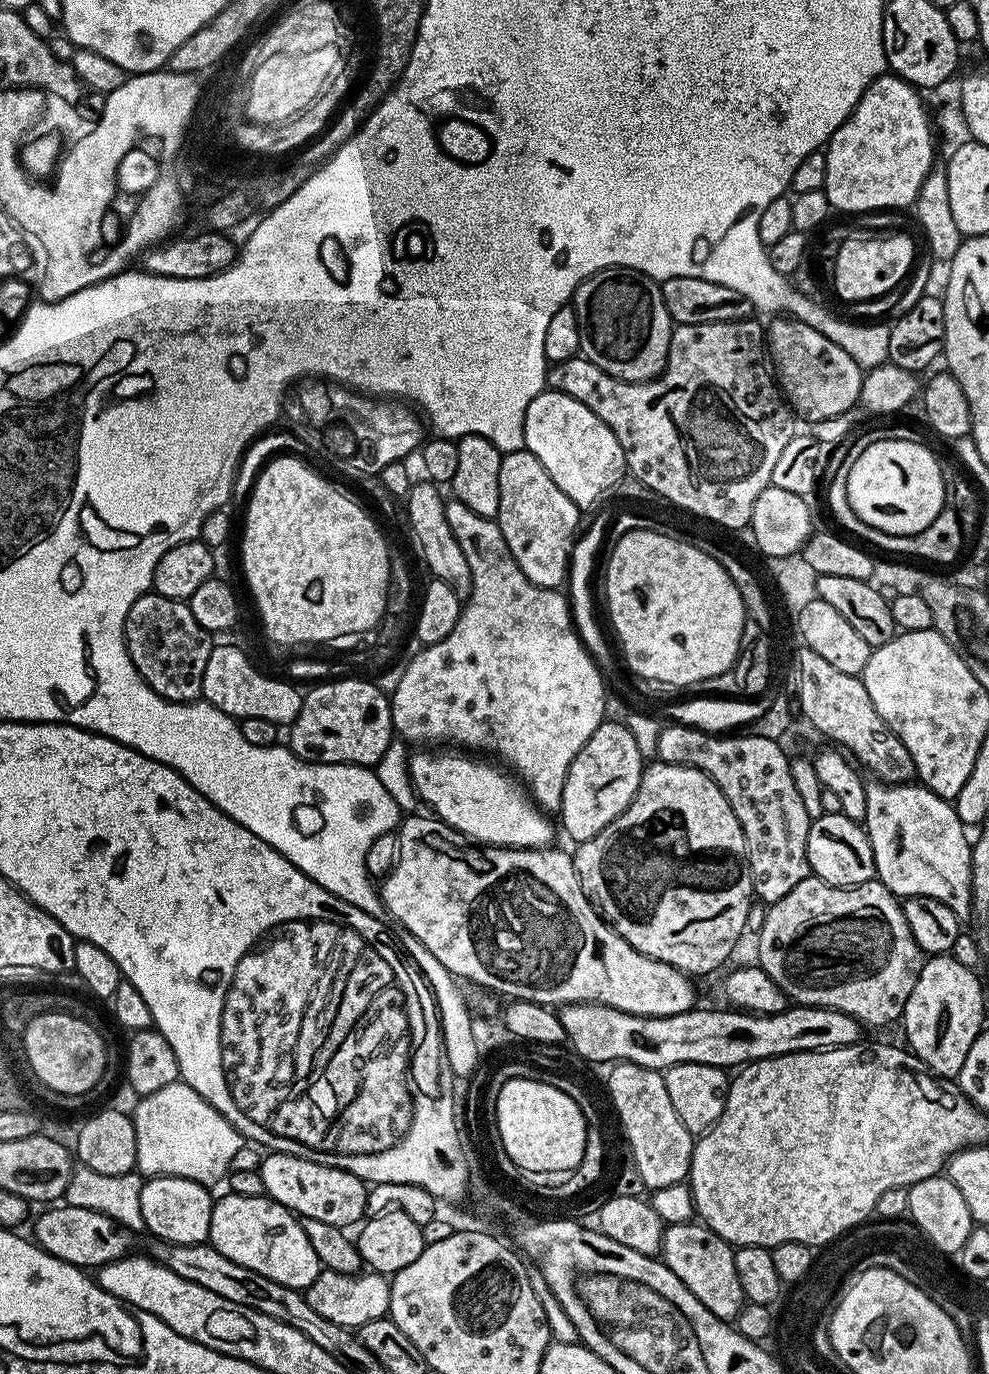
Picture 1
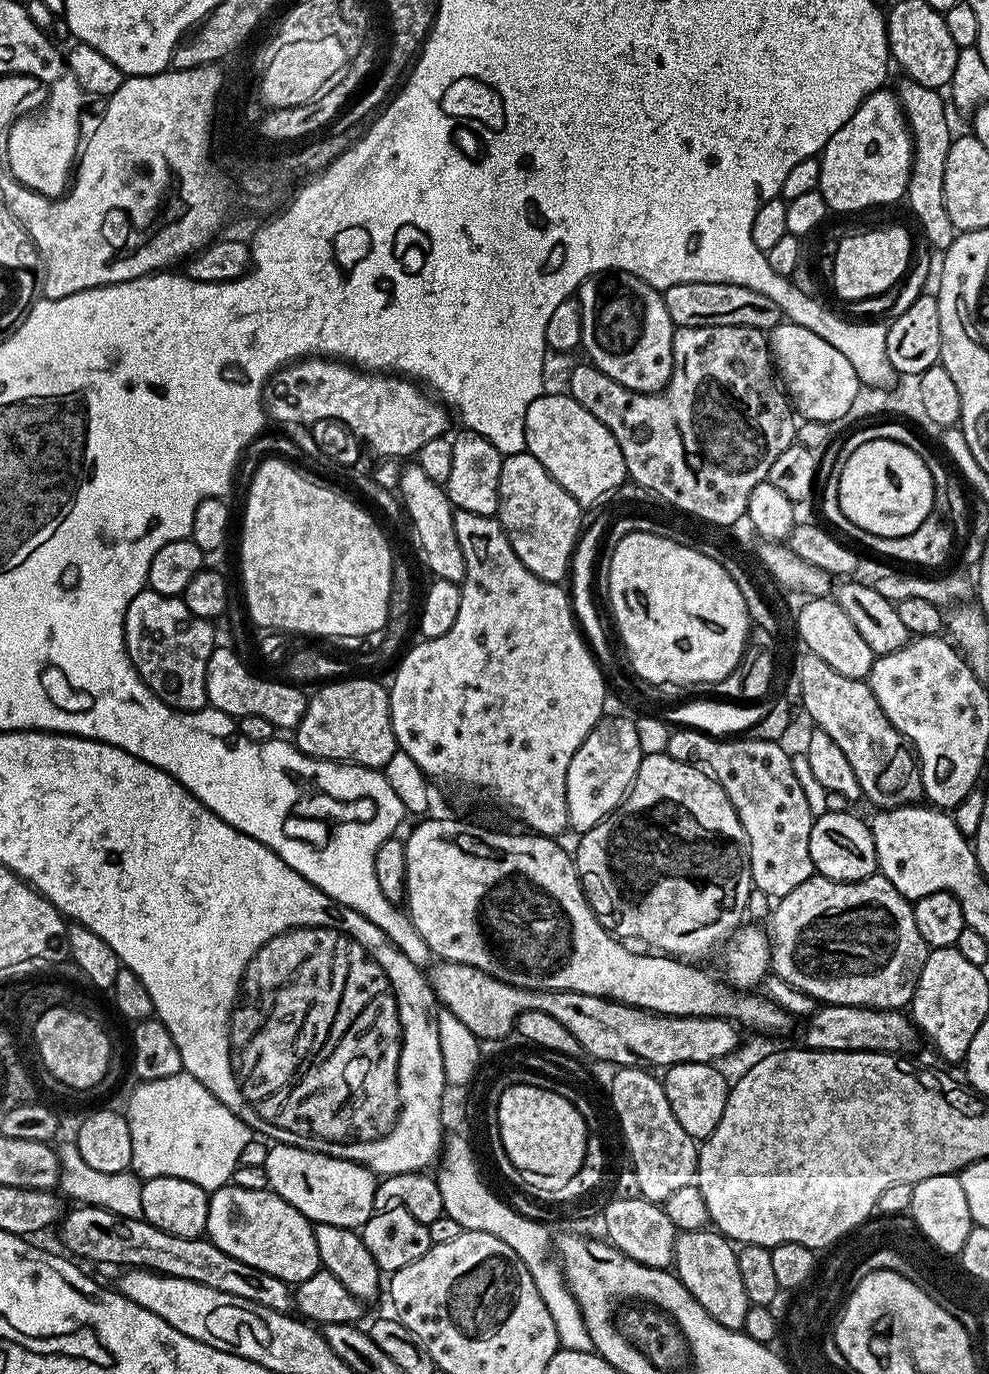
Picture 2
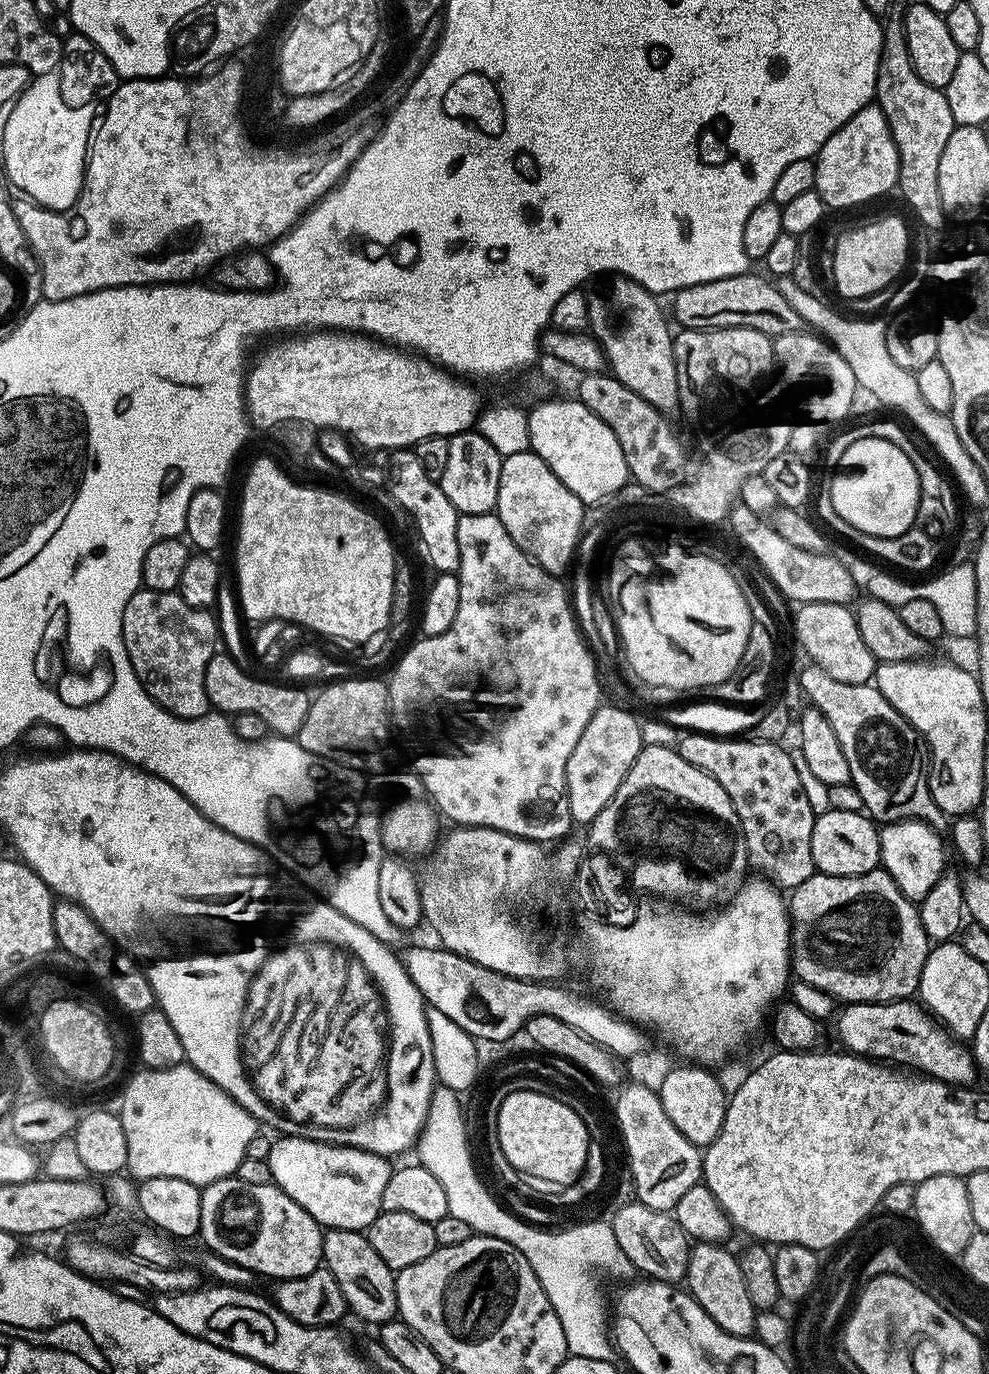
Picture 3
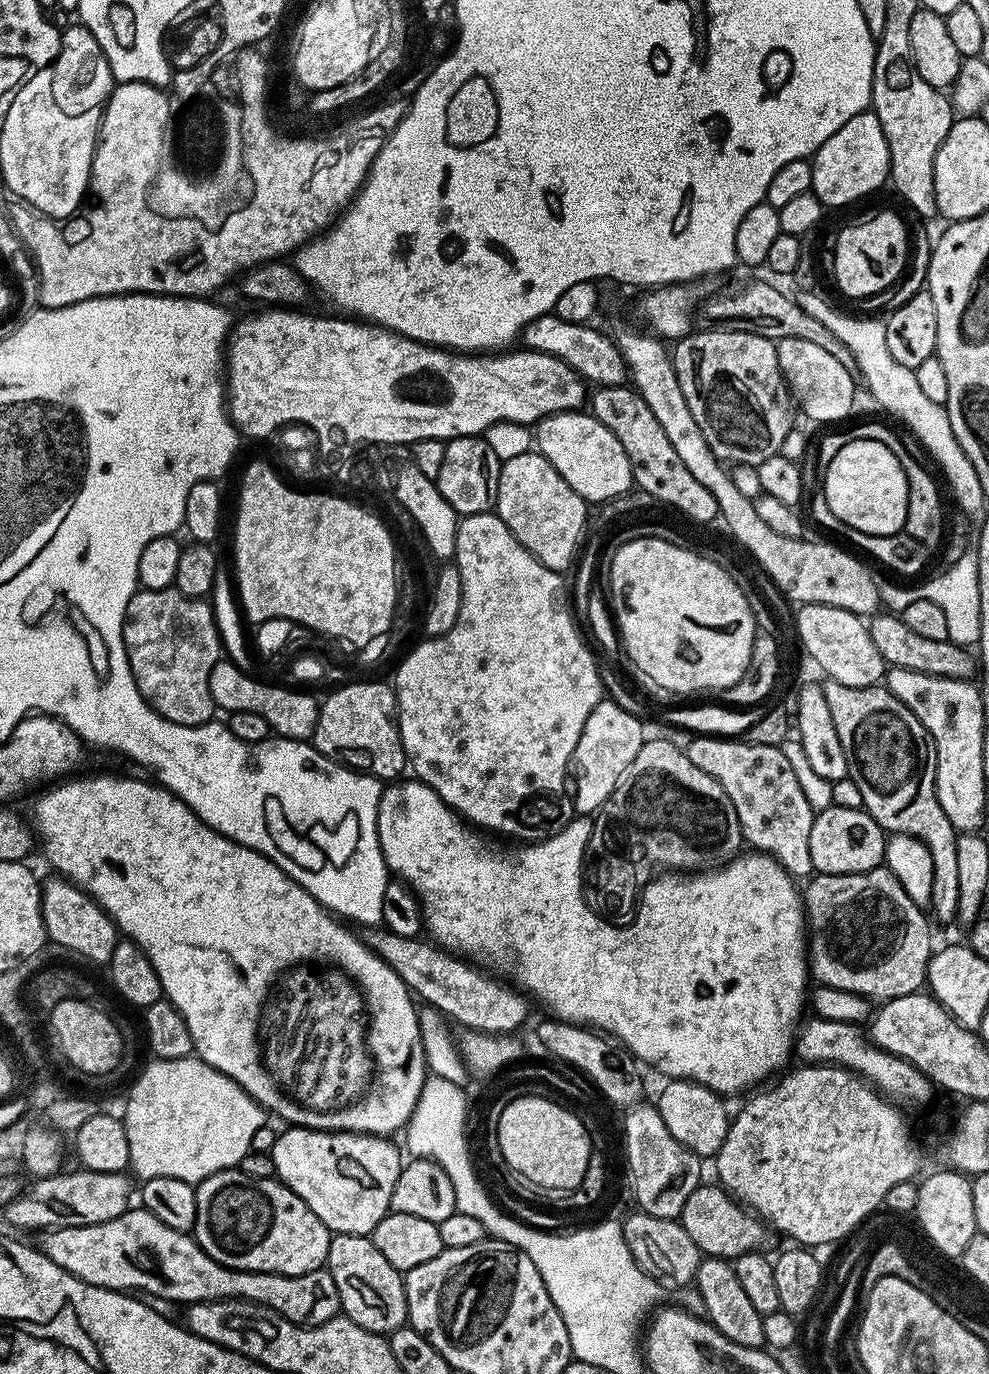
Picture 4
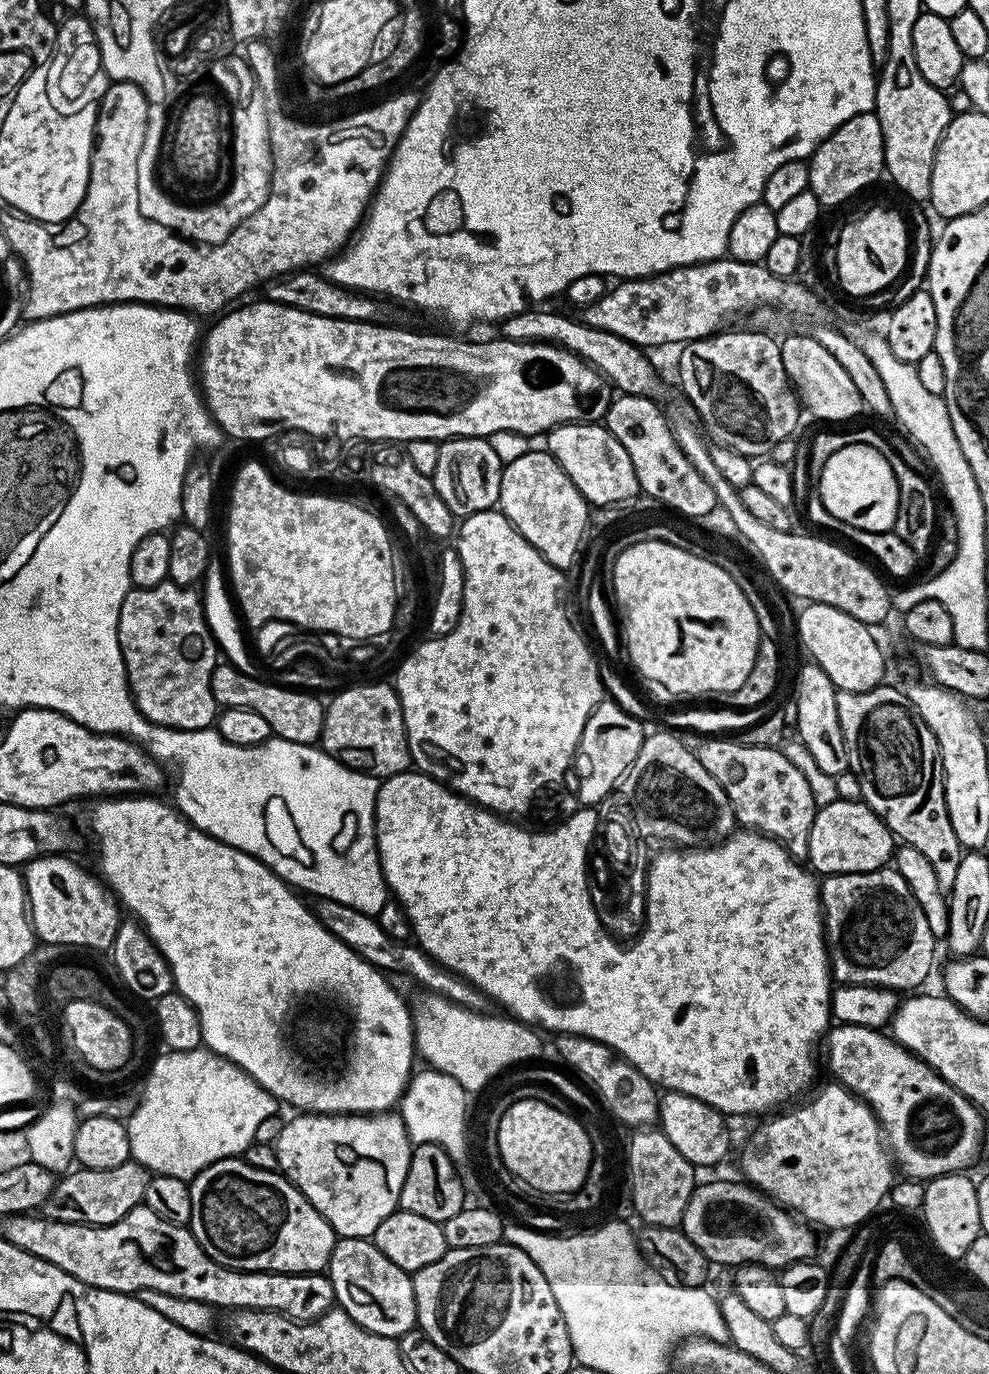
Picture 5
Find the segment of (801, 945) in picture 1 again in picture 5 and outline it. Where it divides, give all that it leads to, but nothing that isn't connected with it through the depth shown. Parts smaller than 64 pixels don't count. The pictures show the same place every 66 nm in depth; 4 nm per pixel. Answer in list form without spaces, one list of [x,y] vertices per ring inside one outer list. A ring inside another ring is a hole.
[[[885,866],[873,872],[824,876],[818,887],[824,942],[828,946],[828,967],[832,970],[833,981],[836,984],[869,984],[890,988],[897,994],[919,989],[916,987],[932,972],[938,937],[930,930],[930,922],[926,922],[926,914],[922,914],[922,906],[918,906],[910,886],[906,886],[906,878],[902,878],[895,867]]]

